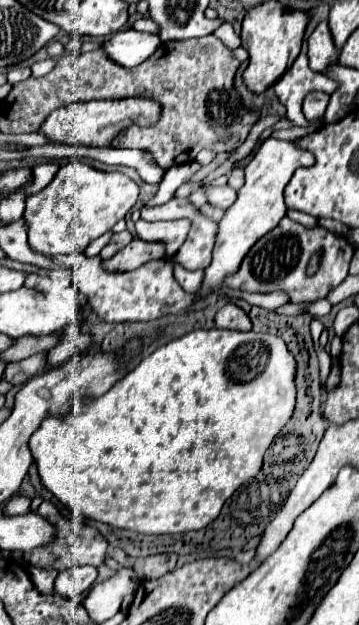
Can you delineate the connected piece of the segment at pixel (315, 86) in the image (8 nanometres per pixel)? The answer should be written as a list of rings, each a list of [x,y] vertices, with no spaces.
[[[304,49],[298,55],[298,59],[294,61],[294,65],[274,85],[276,97],[288,109],[288,119],[292,119],[298,127],[310,125],[302,113],[304,95],[308,95],[310,91],[332,93],[334,89],[336,89],[336,81],[332,81],[330,77],[316,73],[308,67],[308,57],[306,57]]]

